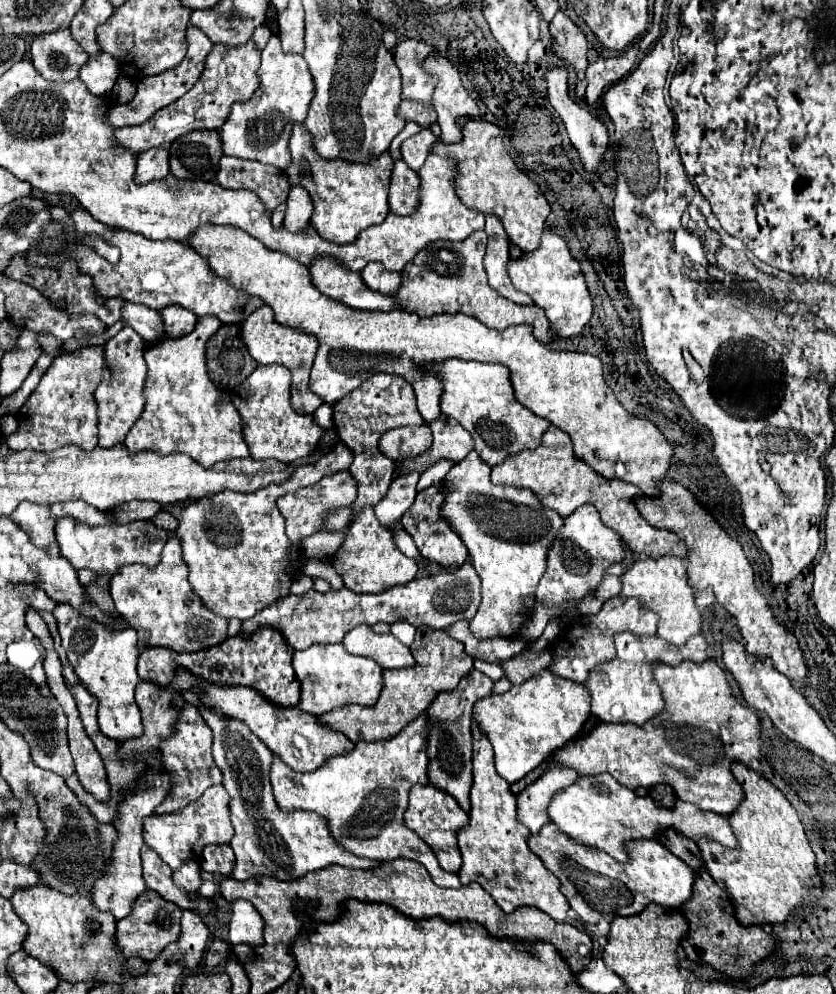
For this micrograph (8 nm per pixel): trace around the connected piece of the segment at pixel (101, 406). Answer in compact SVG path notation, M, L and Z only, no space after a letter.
M124 327L104 345L104 379L96 389L98 403L98 431L100 447L114 447L124 441L132 425L140 419L144 411L144 381L146 381L146 363L144 363L144 343L142 337L132 329Z

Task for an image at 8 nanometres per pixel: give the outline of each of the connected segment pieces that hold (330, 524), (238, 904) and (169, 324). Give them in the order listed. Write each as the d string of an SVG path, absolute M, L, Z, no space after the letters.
M342 507L342 511L334 511L330 519L326 519L326 527L322 531L344 531L352 521L352 507Z
M238 899L232 903L232 919L228 939L232 945L246 943L256 947L262 943L262 917L254 911L254 905L246 899Z
M170 305L158 311L162 315L162 321L166 323L166 339L178 339L182 335L188 335L194 331L198 317L192 315L192 311L186 311L184 307Z

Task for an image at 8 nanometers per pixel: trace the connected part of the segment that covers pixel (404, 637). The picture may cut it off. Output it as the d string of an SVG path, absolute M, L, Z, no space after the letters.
M396 621L394 625L390 625L390 633L392 633L394 637L398 637L404 645L412 645L416 629L414 629L414 625L410 625L410 623L406 623L406 621Z

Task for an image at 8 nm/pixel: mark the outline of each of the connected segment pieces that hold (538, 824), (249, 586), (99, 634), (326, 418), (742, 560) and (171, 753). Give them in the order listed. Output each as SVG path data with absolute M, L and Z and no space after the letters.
M556 767L556 771L550 769L536 783L528 785L518 795L518 819L520 819L520 823L530 827L532 833L538 833L546 823L552 821L548 815L550 799L558 791L570 787L576 779L578 779L578 775L572 769Z
M338 441L336 447L324 455L314 465L298 467L286 483L280 485L268 485L258 489L256 493L242 495L236 491L222 491L220 495L206 495L206 499L196 499L188 505L184 505L178 511L178 527L174 535L180 539L182 545L182 557L190 569L190 585L196 595L202 597L206 607L210 607L214 613L226 617L226 619L250 619L258 611L266 609L268 605L274 605L278 599L284 599L290 595L290 585L294 575L290 575L290 539L286 539L286 521L282 519L282 513L276 507L276 499L298 491L300 487L314 485L326 475L332 475L336 471L348 469L352 463L352 451Z
M56 605L54 617L62 637L62 647L66 649L74 673L80 677L82 685L98 699L98 723L102 733L116 741L140 737L144 729L140 721L140 709L134 701L134 689L142 681L136 673L136 663L140 655L136 647L136 631L126 629L110 635L104 625L80 615L70 605Z
M320 405L314 413L314 419L316 423L322 427L322 429L330 429L332 427L332 407L330 405Z
M676 481L658 483L662 489L660 497L638 497L636 505L640 515L656 529L668 529L678 537L686 539L688 545L688 577L694 589L714 589L720 605L736 617L742 637L746 639L746 653L760 659L770 659L774 669L792 679L798 687L806 685L808 667L804 655L798 647L798 639L792 631L780 625L764 599L764 595L754 585L754 571L742 551L742 545L732 539L712 517L712 513L702 507L696 497L678 485Z
M184 703L174 725L174 735L160 743L160 759L170 775L170 791L166 799L154 809L156 815L166 815L180 811L188 803L196 801L208 787L222 783L222 773L212 759L212 729L202 719L198 707Z

